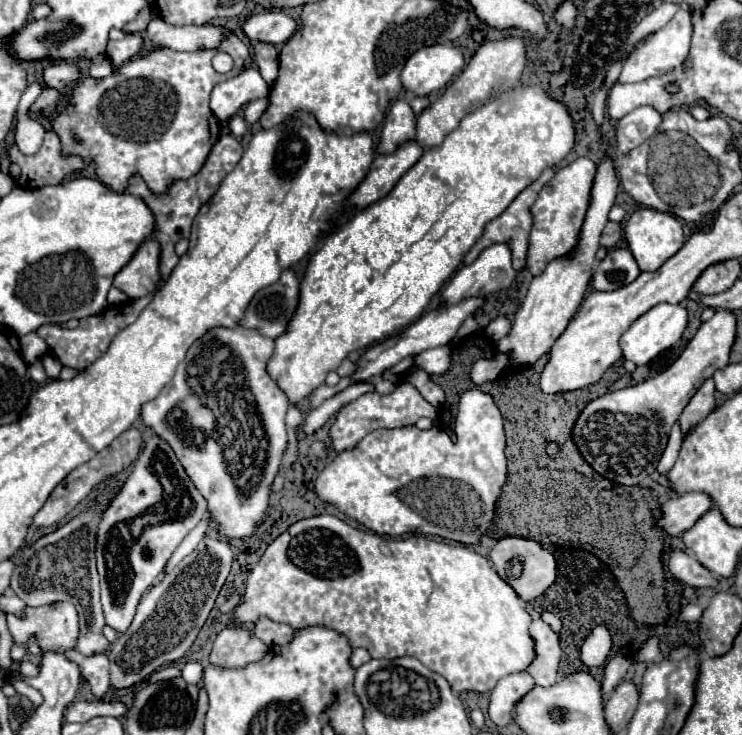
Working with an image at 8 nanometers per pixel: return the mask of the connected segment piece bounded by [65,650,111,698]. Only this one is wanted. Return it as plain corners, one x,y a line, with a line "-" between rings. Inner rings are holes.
77,650
65,652
65,656
75,662
81,670
81,674
87,678
91,692
95,698
103,698
103,694
109,690
109,658
107,654
97,654
91,658
81,656

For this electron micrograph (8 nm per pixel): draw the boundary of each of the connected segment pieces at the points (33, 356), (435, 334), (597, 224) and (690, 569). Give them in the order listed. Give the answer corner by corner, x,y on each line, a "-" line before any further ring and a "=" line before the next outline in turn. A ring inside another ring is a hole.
31,332
31,334
25,334
21,340
21,354
25,356
25,362
27,364
35,364
41,356
45,356
47,354
47,344
45,344
45,340
41,340
39,336
37,336
37,332
=
469,298
469,300
461,300
461,304
455,304
455,306
439,306
439,308
435,308
435,310
431,310
431,312
425,312
417,322
409,324
403,332
399,332
399,334
387,338
385,342
369,348
369,350
361,356
361,360
357,362
357,372
355,372
351,378
341,378
341,382
339,382
337,386
333,386
333,388
327,386
327,384
319,386
319,388
311,394
311,404
313,404
313,406
319,406
323,400
335,396
337,392
345,390
347,386
357,384
357,382
363,382
363,380
369,378
369,376
383,374
385,370
393,368
397,362
401,362
403,358
407,358
407,356
411,356
411,354
421,354
421,352
425,352
425,350
429,350
429,348
437,348
437,346
449,344
449,342
453,340
453,336
457,334
459,326
463,324
463,320
465,320
467,316
473,316
481,306
483,306
483,298
=
605,156
601,160
601,164
597,166
597,174
595,174
593,188
591,188
591,200
589,200
589,208
585,214
585,222
579,232
577,246
567,256
551,260
547,264
547,268
543,270
543,274
539,274
531,280
527,296
525,296
519,312
515,314
513,328
511,328
509,336
505,336
505,340
497,342
499,352
511,354
511,364
535,364
553,346
553,340
557,340
557,336
561,336
561,332
565,330
565,324
569,324
569,320
575,316
575,312
581,306
581,300
585,298
585,292
589,288
595,254
599,250
599,238
601,238
601,232
609,220
609,210
615,204
617,190
619,190
619,180
615,174
613,160
=
671,550
669,552
669,572
687,586
693,588
713,588
717,580
711,576
707,568
703,568
697,558
687,550

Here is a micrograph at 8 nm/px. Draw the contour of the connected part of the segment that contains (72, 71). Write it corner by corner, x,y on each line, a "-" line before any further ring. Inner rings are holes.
55,60
55,62
51,62
45,68
45,72
43,72
45,84
49,88
57,88
57,90
65,88
65,86
77,84
79,78
81,78
81,70
75,64
67,62
67,60

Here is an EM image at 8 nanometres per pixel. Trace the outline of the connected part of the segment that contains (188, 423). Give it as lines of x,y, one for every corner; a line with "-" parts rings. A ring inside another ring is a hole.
241,326
211,328
191,344
185,360
177,366
173,380
161,390
161,394
141,406
143,424
169,442
187,476
207,500
211,524
225,540
245,538
255,532
269,508
271,484
287,448
285,414
289,402
265,372
271,352
273,340
261,336
259,332

